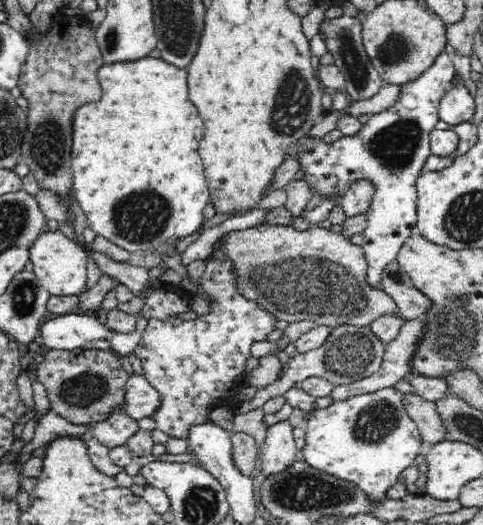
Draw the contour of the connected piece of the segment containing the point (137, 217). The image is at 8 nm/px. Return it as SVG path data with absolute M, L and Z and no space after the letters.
M144 57L133 61L120 61L104 63L98 70L97 75L102 87L100 100L88 102L84 106L76 109L73 116L72 130L73 143L71 146L71 164L74 174L74 196L82 211L86 214L88 227L96 232L98 236L106 238L109 242L116 244L121 250L128 252L138 252L138 250L154 251L158 250L160 244L177 238L181 240L197 232L203 224L204 208L210 202L210 190L208 182L204 177L204 164L200 162L198 154L198 142L204 132L204 124L198 116L196 106L188 100L188 80L186 80L186 70L176 68L176 65L166 62L162 58Z

